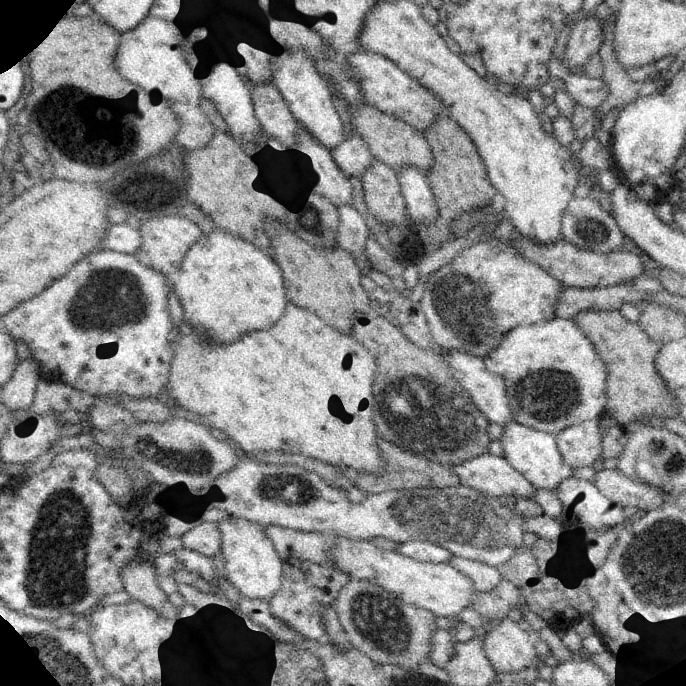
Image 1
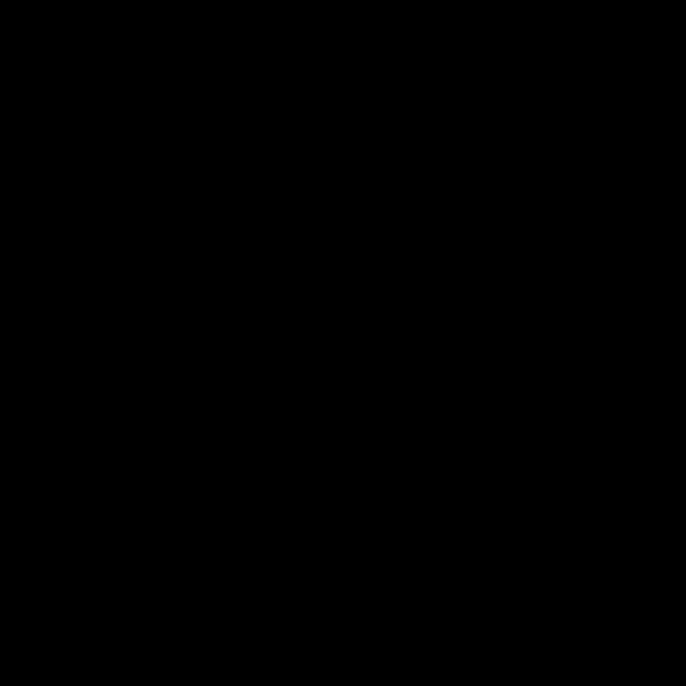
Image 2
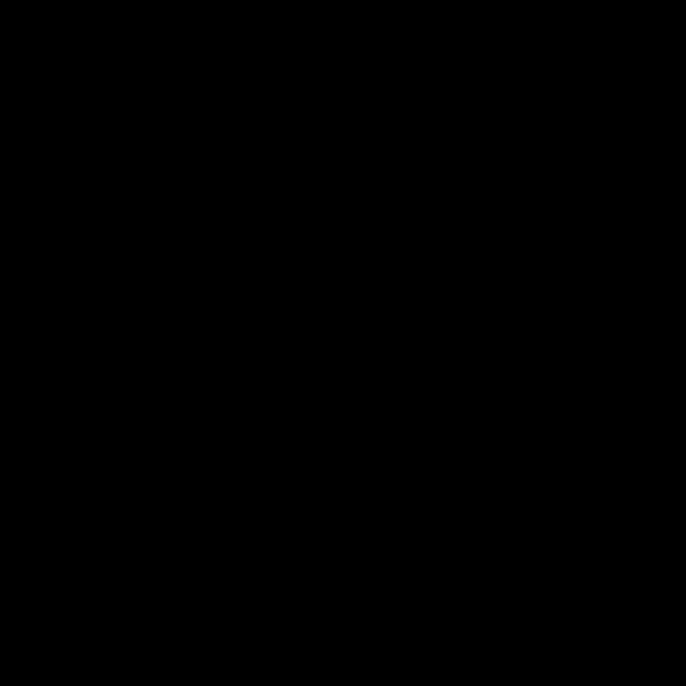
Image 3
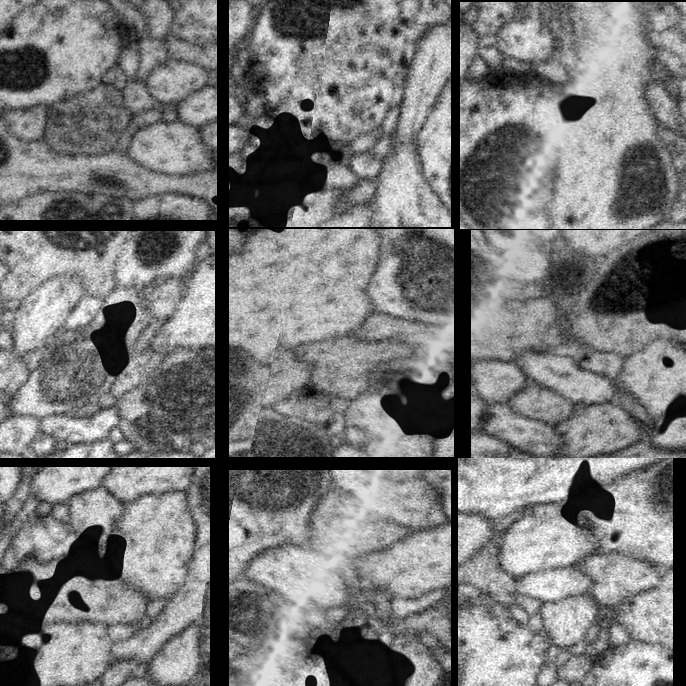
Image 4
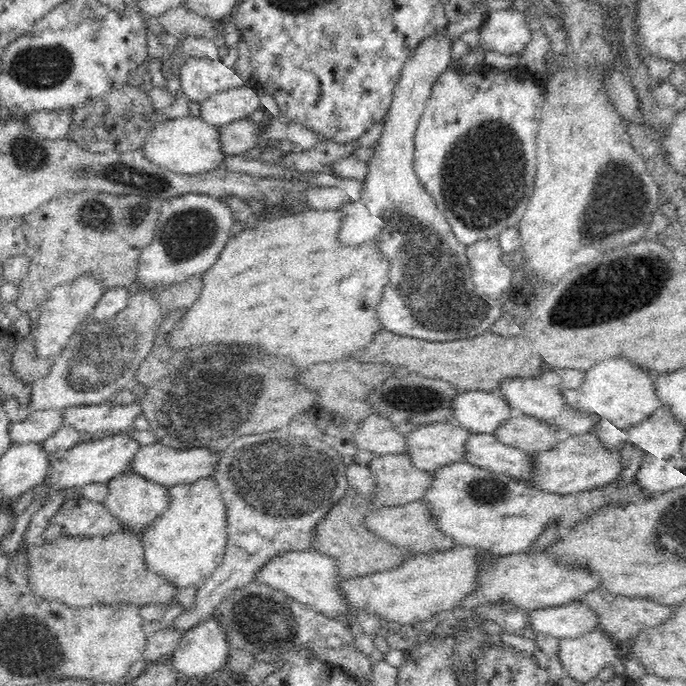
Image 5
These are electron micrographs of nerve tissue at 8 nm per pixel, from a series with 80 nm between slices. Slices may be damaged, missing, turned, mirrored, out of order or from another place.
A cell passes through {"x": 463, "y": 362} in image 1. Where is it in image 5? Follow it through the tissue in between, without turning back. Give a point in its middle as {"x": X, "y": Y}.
{"x": 156, "y": 462}

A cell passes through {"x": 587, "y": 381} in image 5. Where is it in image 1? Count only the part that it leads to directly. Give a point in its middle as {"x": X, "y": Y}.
{"x": 148, "y": 55}

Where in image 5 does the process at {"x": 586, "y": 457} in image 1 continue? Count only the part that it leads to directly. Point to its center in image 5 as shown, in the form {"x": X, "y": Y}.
{"x": 136, "y": 502}

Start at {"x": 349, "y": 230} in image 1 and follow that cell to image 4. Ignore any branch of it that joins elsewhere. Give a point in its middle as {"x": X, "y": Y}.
{"x": 371, "y": 411}

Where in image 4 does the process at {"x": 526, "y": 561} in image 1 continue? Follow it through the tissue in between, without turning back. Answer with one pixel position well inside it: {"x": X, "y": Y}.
{"x": 8, "y": 371}

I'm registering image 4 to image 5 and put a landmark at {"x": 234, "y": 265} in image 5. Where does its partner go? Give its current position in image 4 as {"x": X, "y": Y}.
{"x": 202, "y": 278}

